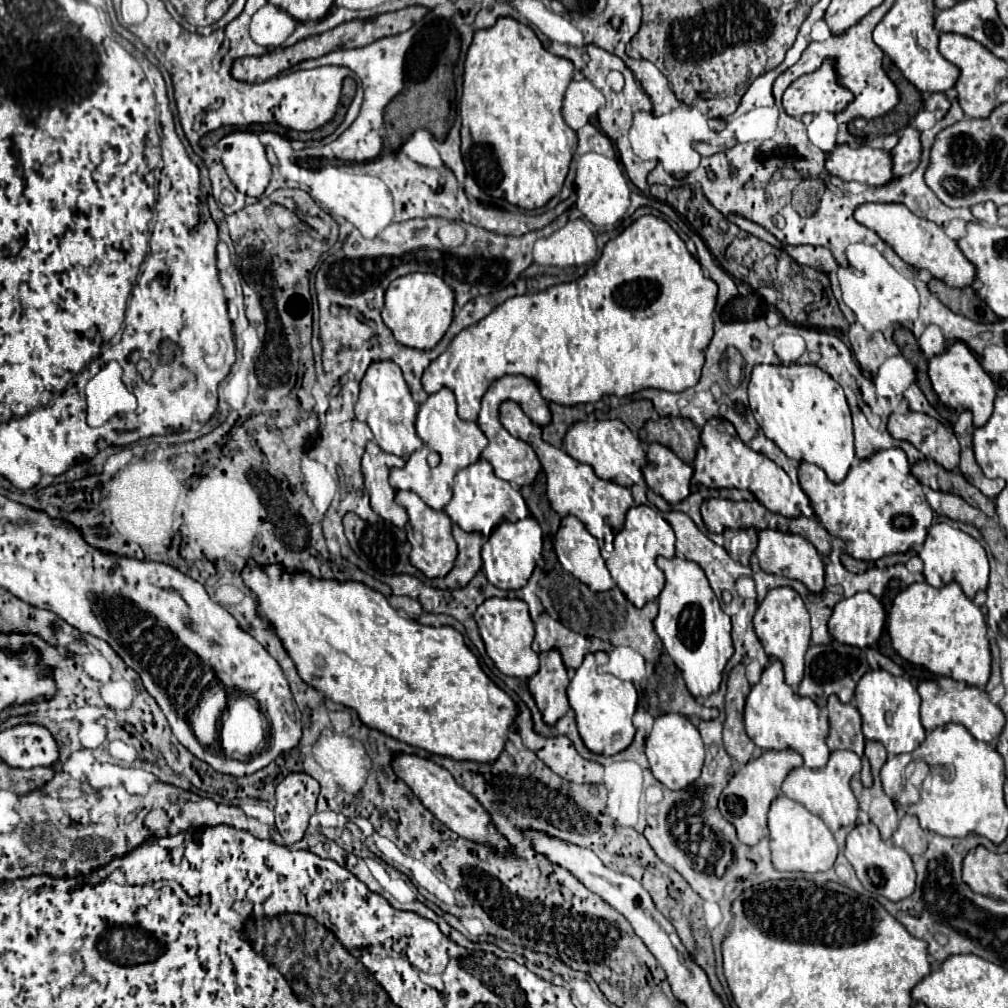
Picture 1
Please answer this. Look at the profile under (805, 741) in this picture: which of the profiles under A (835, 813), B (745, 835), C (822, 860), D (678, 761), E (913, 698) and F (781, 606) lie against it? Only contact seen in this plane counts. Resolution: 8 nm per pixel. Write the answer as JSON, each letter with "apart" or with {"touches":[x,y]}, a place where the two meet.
{"A":{"touches":[821,766]},"B":{"touches":[787,748]},"C":"apart","D":"apart","E":"apart","F":{"touches":[783,673]}}

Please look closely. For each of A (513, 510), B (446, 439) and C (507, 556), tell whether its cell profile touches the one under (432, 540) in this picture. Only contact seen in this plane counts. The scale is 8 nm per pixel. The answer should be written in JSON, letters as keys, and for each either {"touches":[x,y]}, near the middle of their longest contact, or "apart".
{"A":{"touches":[448,516]},"B":{"touches":[420,498]},"C":"apart"}

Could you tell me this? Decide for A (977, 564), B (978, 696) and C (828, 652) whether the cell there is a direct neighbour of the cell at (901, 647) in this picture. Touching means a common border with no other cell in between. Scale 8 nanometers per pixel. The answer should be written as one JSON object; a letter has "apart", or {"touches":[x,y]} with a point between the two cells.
{"A":{"touches":[950,582]},"B":{"touches":[960,681]},"C":"apart"}

